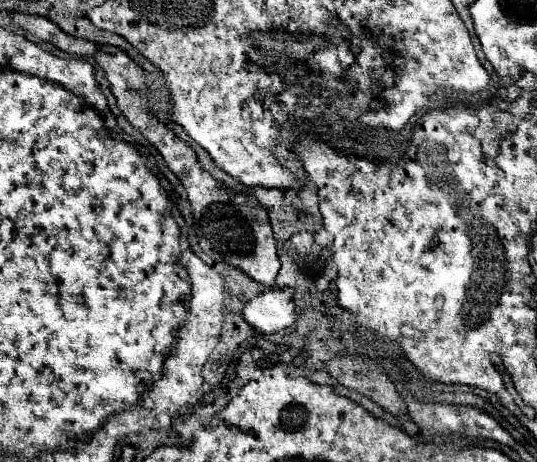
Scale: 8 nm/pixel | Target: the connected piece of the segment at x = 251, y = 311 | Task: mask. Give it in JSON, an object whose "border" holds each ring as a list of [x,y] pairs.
{"border":[[[269,289],[243,307],[245,321],[259,333],[277,333],[297,321],[293,289]]]}

